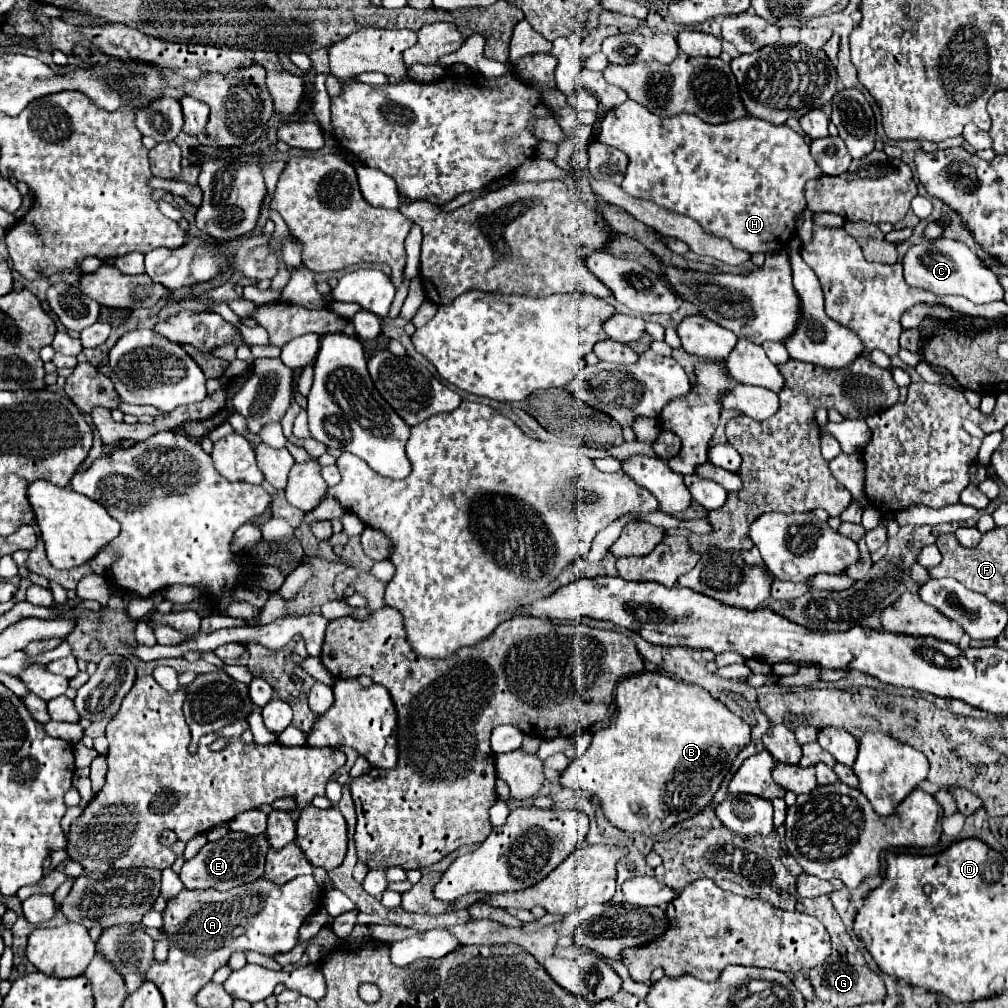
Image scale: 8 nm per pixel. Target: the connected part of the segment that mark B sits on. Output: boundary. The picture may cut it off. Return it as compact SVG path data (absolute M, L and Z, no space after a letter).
M639 673L623 679L615 697L615 713L609 727L597 729L589 749L579 755L563 773L561 785L589 791L599 799L605 817L621 831L661 835L671 825L703 811L729 773L737 753L749 745L749 725L733 715L707 689L687 685L663 673Z

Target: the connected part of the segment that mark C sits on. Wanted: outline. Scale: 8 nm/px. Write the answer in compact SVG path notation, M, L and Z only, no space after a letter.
M939 237L931 243L911 245L901 265L905 281L911 287L919 287L935 295L961 295L973 303L993 303L1003 299L1003 289L997 281L997 275L963 241Z

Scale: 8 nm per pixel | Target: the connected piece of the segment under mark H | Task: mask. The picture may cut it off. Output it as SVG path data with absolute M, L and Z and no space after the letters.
M627 99L623 105L611 109L605 119L601 121L601 129L599 129L599 141L605 143L605 145L611 145L611 147L617 147L619 151L623 151L627 157L629 157L629 167L627 167L627 173L625 173L625 179L621 183L621 189L631 195L631 197L637 197L637 199L647 199L647 201L653 201L657 203L659 207L665 207L665 209L671 209L679 215L687 215L691 219L695 219L707 233L715 235L715 237L725 237L729 239L737 249L741 251L747 251L747 253L769 253L769 251L775 251L775 249L783 249L785 243L789 243L789 239L793 237L795 233L795 215L799 211L803 211L807 205L805 205L805 195L803 195L803 189L805 189L805 181L807 179L815 179L815 177L821 177L821 169L819 165L815 163L815 159L811 157L809 153L809 145L805 143L805 139L795 133L791 127L787 125L771 125L769 121L763 121L759 117L741 117L741 119L735 119L735 121L727 121L727 123L719 123L719 125L711 125L711 123L705 123L701 121L699 117L695 115L687 115L687 113L681 113L681 115L675 115L675 117L659 117L651 111L647 111L643 105Z

